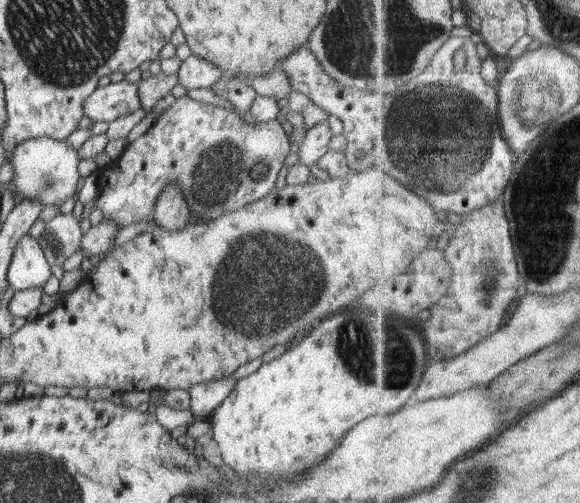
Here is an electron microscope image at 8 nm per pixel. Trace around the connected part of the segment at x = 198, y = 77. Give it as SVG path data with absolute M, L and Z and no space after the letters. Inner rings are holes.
M193 54L181 61L177 74L179 84L185 87L187 91L193 89L208 89L223 76L227 75L225 70L221 70L208 60L203 60Z

